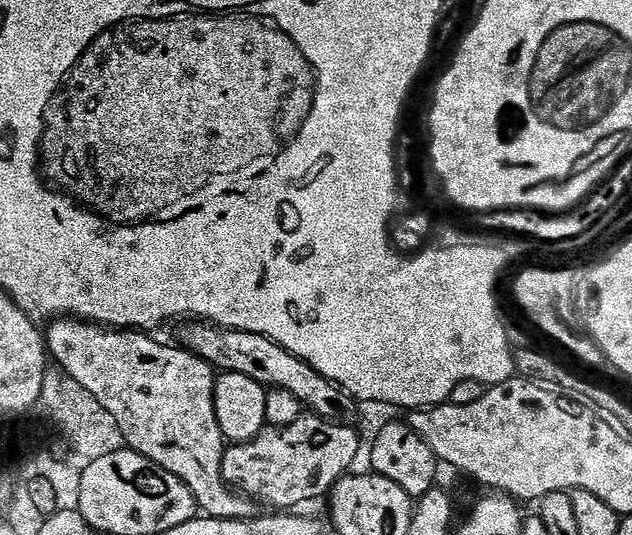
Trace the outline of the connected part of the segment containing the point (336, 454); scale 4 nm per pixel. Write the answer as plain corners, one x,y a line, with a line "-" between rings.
304,416
296,424
287,426
267,426
250,442
230,444
222,451
222,479
237,493
245,494
255,503
275,506
278,512
286,512
305,502
325,499
330,489
341,478
351,473
354,461
358,458
358,434
350,424
331,424
321,418

